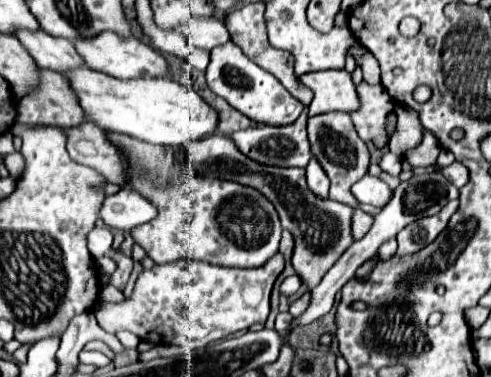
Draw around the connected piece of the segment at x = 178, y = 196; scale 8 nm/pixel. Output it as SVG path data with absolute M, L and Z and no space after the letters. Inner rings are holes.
M107 132L107 136L115 140L119 150L127 150L127 170L131 170L131 182L121 188L135 190L155 202L157 216L131 230L133 240L155 264L195 258L229 268L257 268L279 250L283 228L277 210L267 198L263 198L263 194L259 194L259 190L251 190L239 182L187 174L183 166L175 166L175 162L167 158L171 150L183 150L183 146L155 146L115 132ZM151 148L163 148L163 152L155 152L151 156Z

